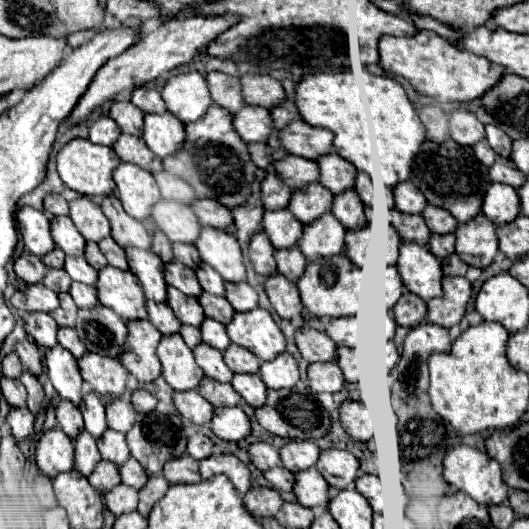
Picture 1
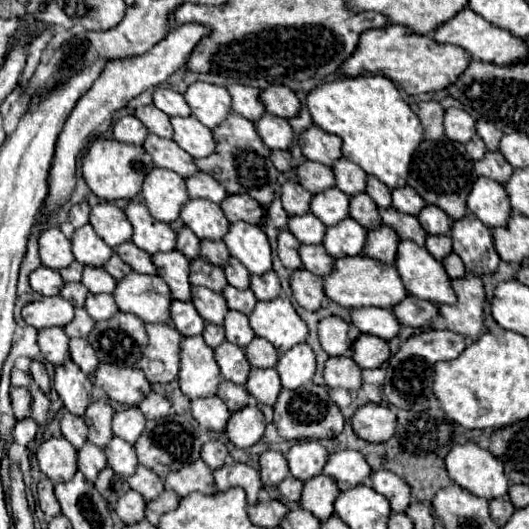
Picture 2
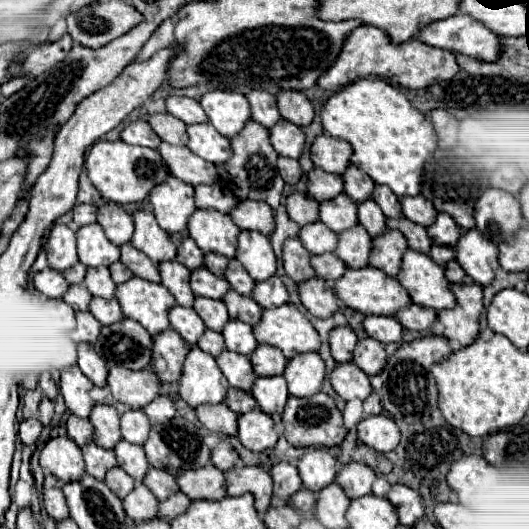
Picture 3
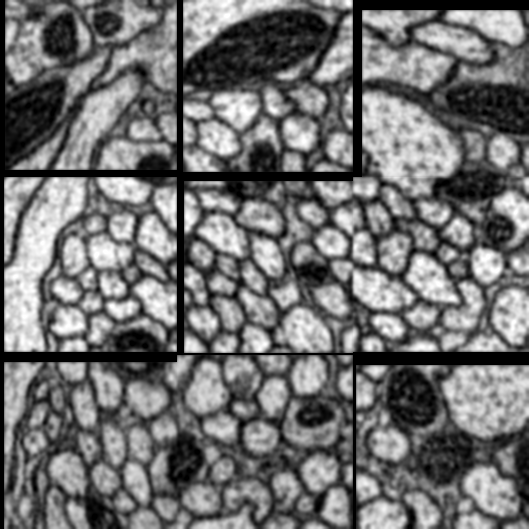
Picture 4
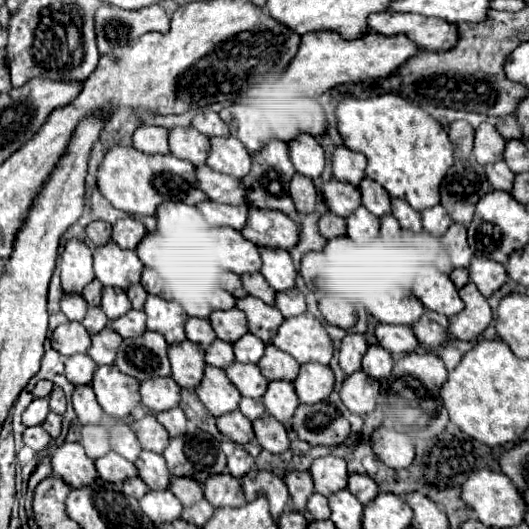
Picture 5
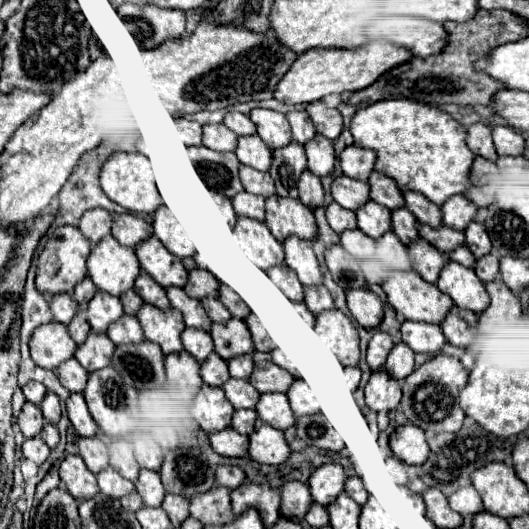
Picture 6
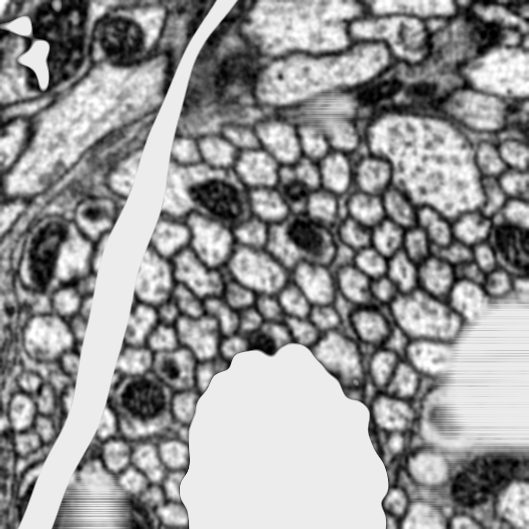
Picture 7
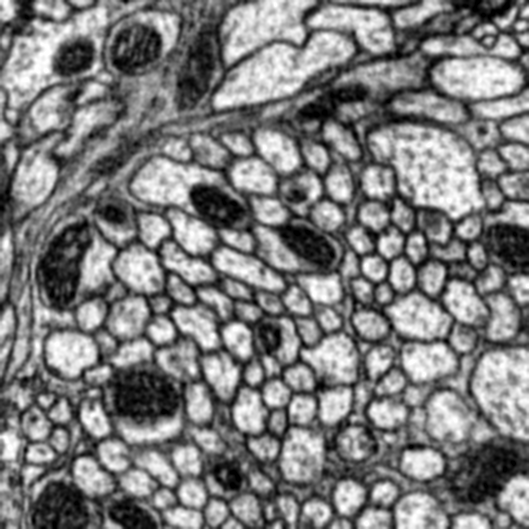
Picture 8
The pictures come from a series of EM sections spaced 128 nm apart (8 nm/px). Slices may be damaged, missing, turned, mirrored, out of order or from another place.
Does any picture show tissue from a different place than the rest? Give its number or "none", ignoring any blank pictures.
none

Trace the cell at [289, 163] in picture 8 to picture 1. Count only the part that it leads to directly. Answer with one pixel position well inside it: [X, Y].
[186, 96]

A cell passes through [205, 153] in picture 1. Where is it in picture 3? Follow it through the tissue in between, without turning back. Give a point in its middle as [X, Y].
[252, 174]

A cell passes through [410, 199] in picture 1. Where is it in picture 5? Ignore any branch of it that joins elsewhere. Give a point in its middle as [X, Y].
[435, 221]

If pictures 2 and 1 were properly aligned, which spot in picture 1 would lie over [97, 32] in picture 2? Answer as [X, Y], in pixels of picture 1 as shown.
[82, 41]

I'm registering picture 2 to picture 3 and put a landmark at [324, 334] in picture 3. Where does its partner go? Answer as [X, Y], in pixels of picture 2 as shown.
[323, 331]

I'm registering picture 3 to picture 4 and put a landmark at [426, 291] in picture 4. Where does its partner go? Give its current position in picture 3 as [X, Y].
[430, 297]

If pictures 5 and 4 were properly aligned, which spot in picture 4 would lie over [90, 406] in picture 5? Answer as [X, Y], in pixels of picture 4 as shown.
[91, 412]

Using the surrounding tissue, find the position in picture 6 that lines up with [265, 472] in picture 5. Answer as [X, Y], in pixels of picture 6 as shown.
[249, 480]

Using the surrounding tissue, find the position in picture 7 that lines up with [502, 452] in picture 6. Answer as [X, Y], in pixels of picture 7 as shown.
[518, 468]

